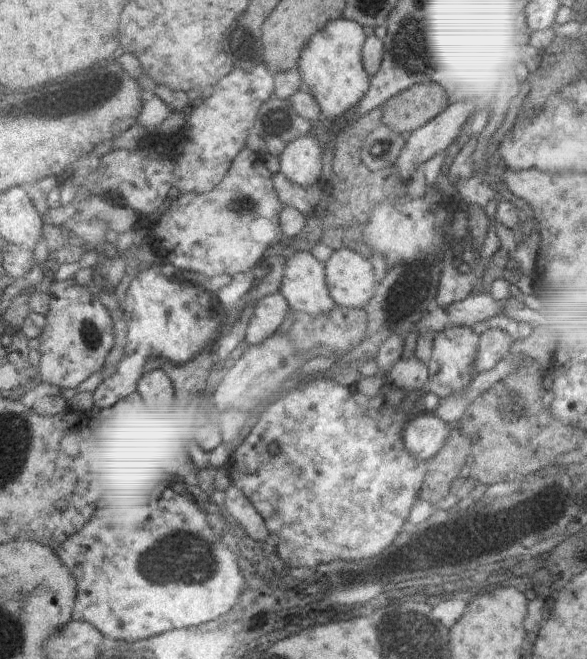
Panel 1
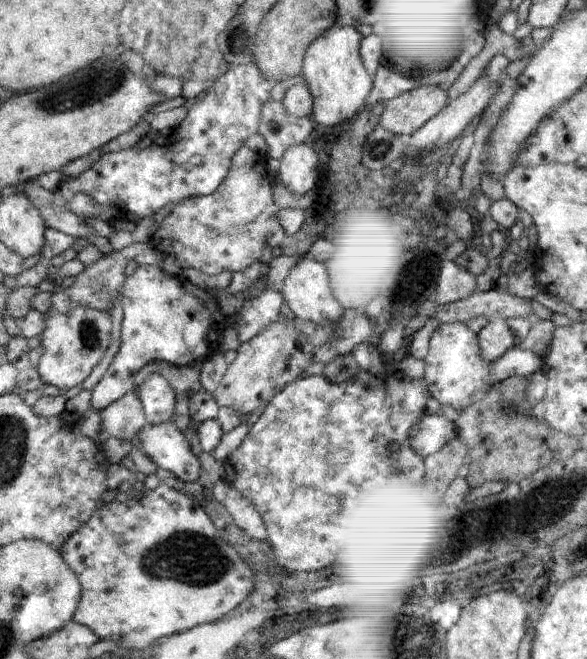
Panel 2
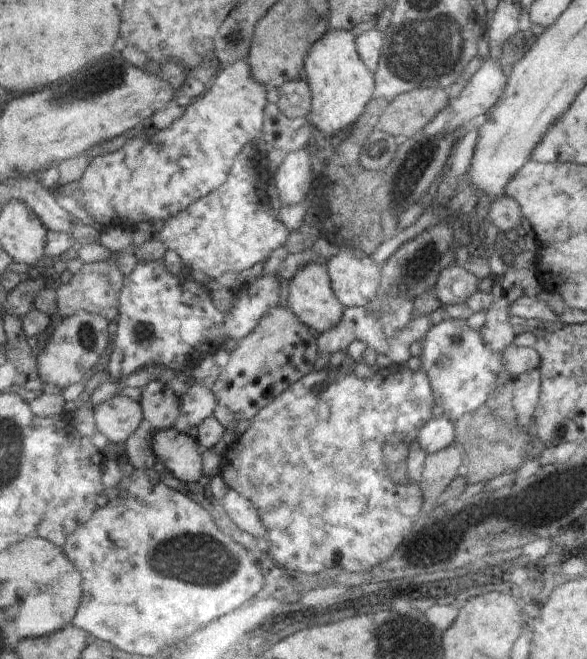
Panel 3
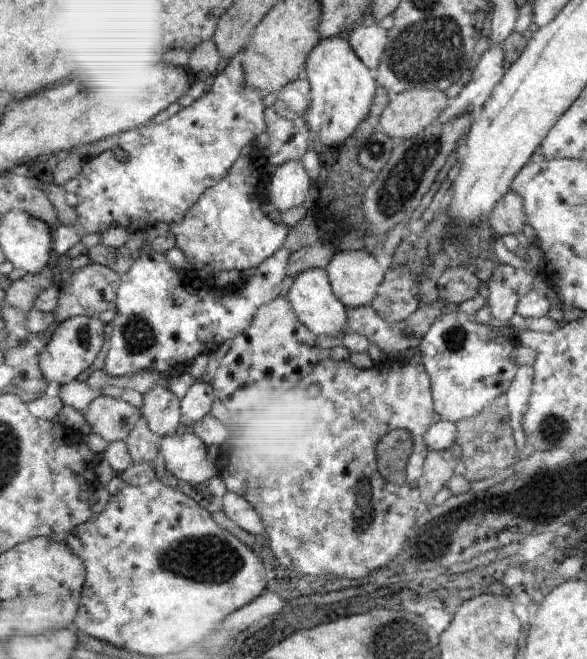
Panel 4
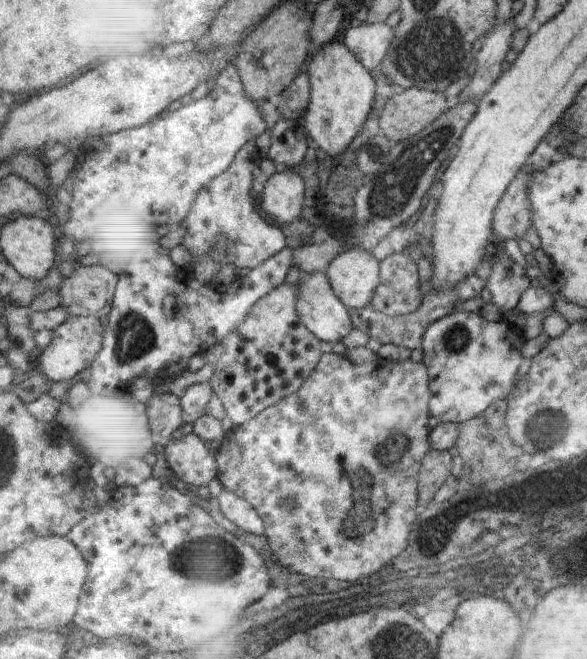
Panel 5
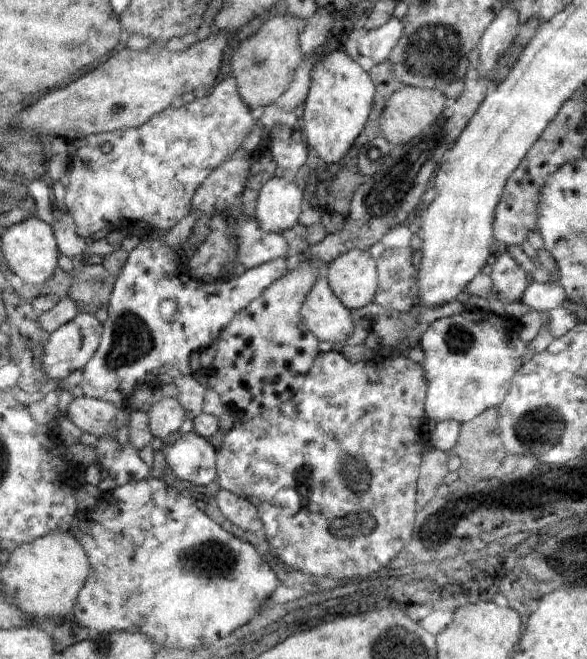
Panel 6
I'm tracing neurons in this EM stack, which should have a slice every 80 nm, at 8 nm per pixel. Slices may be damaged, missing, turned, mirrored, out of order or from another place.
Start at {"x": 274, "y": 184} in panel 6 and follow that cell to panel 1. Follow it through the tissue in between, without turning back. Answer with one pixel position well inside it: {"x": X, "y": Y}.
{"x": 301, "y": 163}

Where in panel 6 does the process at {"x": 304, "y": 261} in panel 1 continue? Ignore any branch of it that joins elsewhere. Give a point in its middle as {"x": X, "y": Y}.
{"x": 324, "y": 314}

